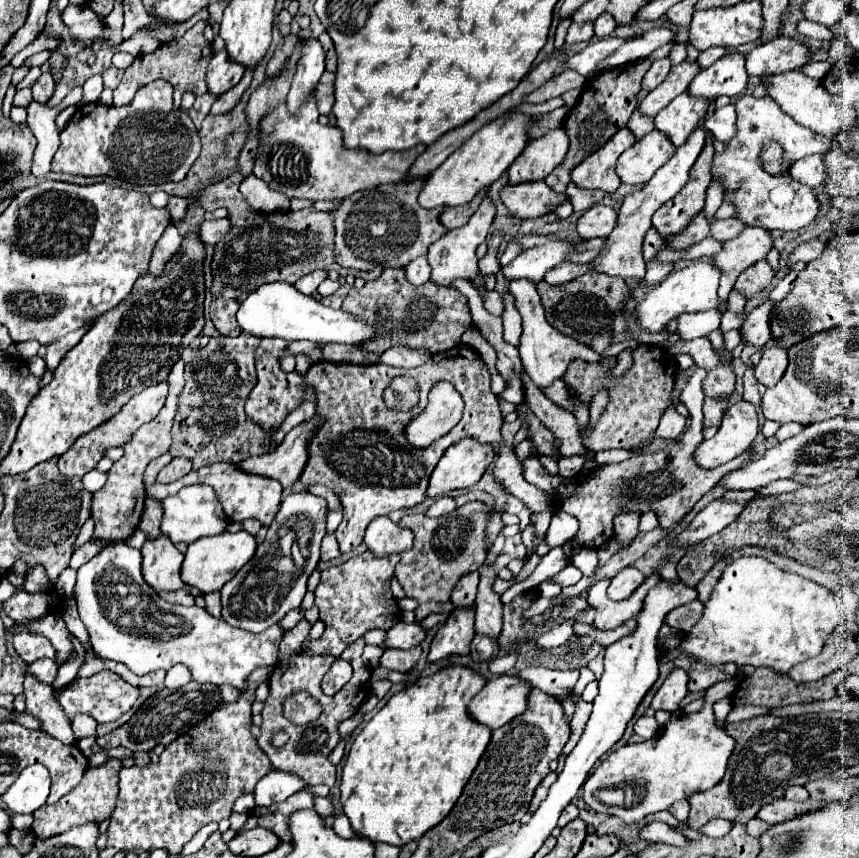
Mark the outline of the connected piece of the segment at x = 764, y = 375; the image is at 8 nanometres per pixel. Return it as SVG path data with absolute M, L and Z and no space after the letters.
M772 346L762 352L760 362L754 366L754 378L766 388L776 386L788 366L788 354L782 346Z

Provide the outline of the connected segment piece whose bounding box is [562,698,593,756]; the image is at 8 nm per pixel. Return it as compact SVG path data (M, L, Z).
M582 698L574 700L575 713L570 721L570 738L564 746L564 756L568 756L579 742L581 735L584 731L586 723L591 715L593 704L585 702Z

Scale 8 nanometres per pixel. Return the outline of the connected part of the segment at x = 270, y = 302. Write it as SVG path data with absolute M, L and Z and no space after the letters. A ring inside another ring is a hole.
M272 282L254 290L238 310L238 324L244 332L258 338L284 338L284 340L310 340L318 344L346 344L360 346L376 336L374 326L362 322L358 316L344 310L328 308L312 296L300 294L286 282Z

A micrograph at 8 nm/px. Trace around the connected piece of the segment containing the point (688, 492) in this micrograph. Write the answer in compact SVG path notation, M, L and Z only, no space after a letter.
M694 368L694 372L688 376L686 386L682 388L680 402L690 410L692 424L676 438L676 444L666 450L656 450L650 454L638 454L632 456L624 462L618 464L604 464L600 466L594 474L590 476L580 476L576 478L576 494L558 500L558 508L564 510L566 514L572 514L578 522L578 534L574 536L576 546L586 546L592 550L602 548L610 538L612 538L612 520L618 512L654 512L660 526L668 528L676 524L682 516L686 516L692 506L708 492L712 490L720 478L724 478L730 470L738 470L744 466L744 462L750 460L750 452L744 452L742 456L726 462L724 466L718 466L714 470L704 470L696 466L694 462L694 450L698 448L698 442L702 442L702 404L704 404L704 394L702 394L702 380L706 376L704 368Z

